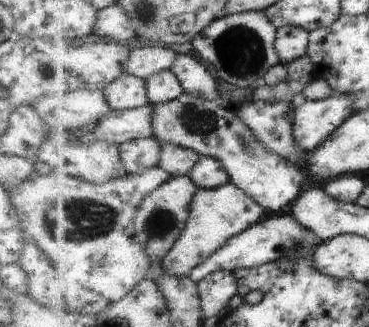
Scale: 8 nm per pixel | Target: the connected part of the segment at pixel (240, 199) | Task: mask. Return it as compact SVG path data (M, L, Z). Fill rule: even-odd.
M233 181L215 189L199 189L191 205L187 227L175 248L164 259L163 269L177 277L190 277L193 269L213 257L219 249L223 249L229 239L261 223L268 214L269 211L263 208L261 203L255 201L249 193L245 193L241 187L237 187Z

